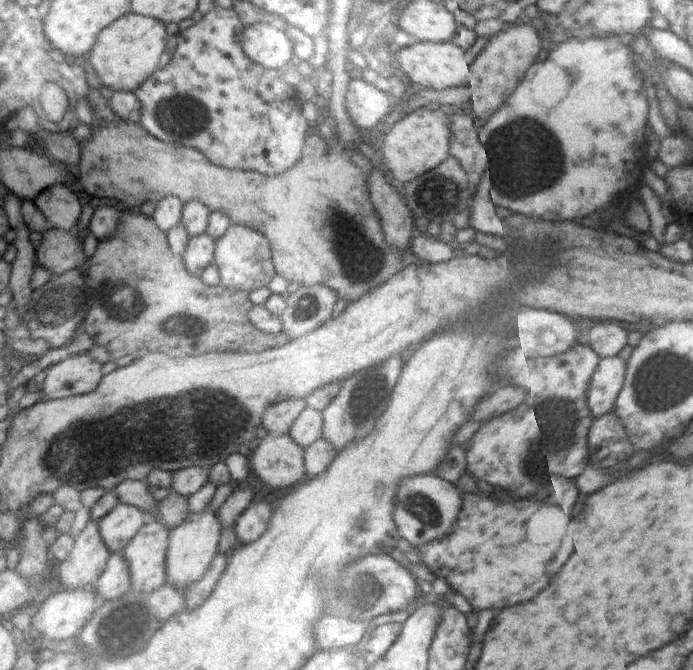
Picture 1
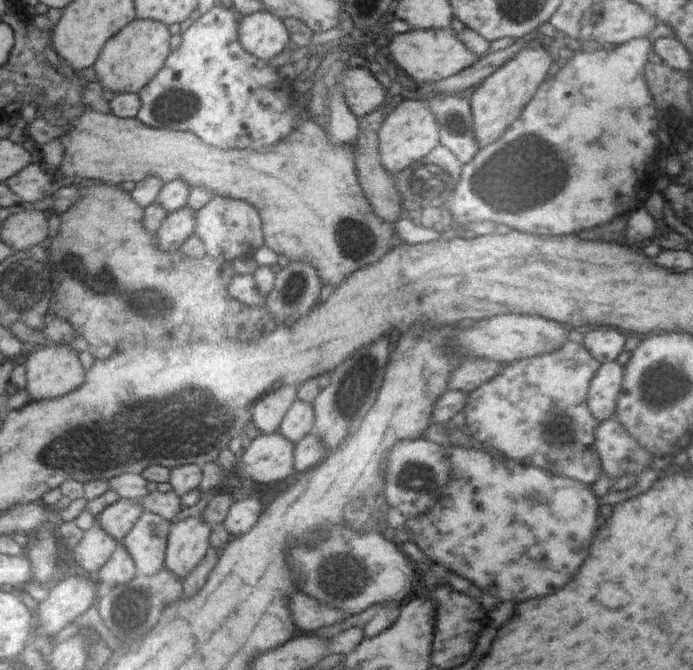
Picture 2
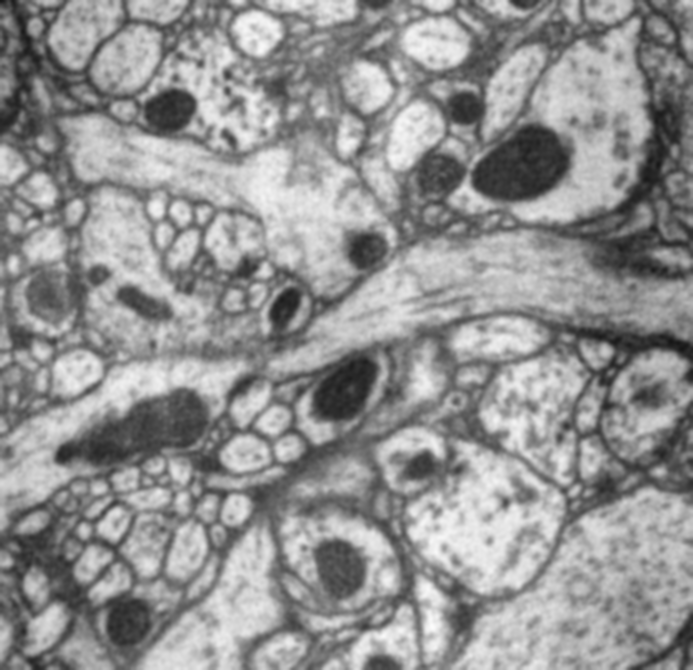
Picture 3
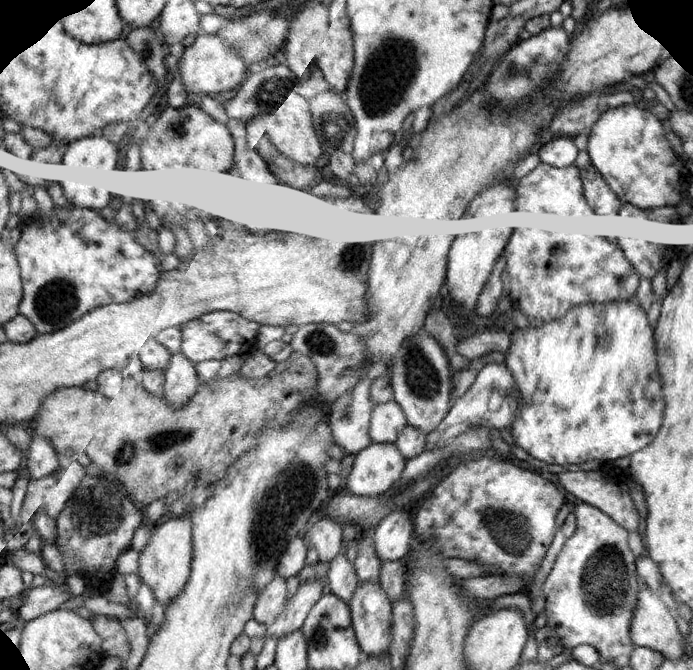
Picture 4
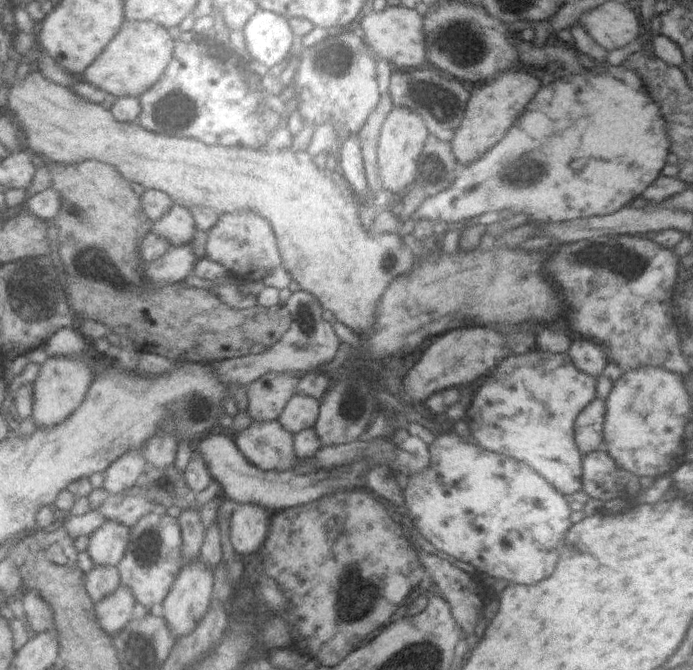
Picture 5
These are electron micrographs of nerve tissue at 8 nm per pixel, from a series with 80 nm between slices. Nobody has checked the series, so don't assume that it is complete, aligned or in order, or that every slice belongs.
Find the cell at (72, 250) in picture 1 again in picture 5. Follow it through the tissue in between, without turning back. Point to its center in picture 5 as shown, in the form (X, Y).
(23, 236)

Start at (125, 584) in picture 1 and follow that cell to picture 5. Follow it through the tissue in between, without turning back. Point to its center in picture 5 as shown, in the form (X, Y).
(115, 614)

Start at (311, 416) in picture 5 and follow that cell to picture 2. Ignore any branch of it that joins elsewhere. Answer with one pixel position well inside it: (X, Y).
(299, 423)

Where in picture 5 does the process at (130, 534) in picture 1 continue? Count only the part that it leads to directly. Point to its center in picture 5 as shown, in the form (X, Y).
(107, 546)

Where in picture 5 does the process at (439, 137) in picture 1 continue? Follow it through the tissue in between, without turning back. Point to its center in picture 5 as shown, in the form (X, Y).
(404, 135)

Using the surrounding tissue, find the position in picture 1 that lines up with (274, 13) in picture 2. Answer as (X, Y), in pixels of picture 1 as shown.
(275, 24)

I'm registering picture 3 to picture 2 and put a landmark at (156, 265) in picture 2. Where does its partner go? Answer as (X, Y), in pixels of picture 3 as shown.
(169, 278)

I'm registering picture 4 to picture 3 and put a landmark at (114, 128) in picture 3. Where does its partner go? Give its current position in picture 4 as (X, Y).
(23, 349)

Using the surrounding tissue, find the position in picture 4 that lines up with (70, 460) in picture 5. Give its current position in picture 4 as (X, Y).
(217, 626)

